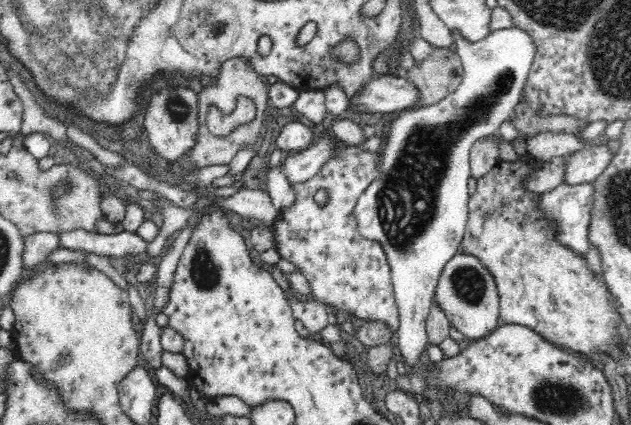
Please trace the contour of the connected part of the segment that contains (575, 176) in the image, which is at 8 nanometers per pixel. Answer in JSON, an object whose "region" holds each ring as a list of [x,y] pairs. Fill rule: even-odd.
{"region":[[[607,144],[589,145],[575,155],[565,157],[569,161],[565,184],[594,183],[607,171],[607,167],[611,167],[613,157],[615,155],[609,151]]]}

